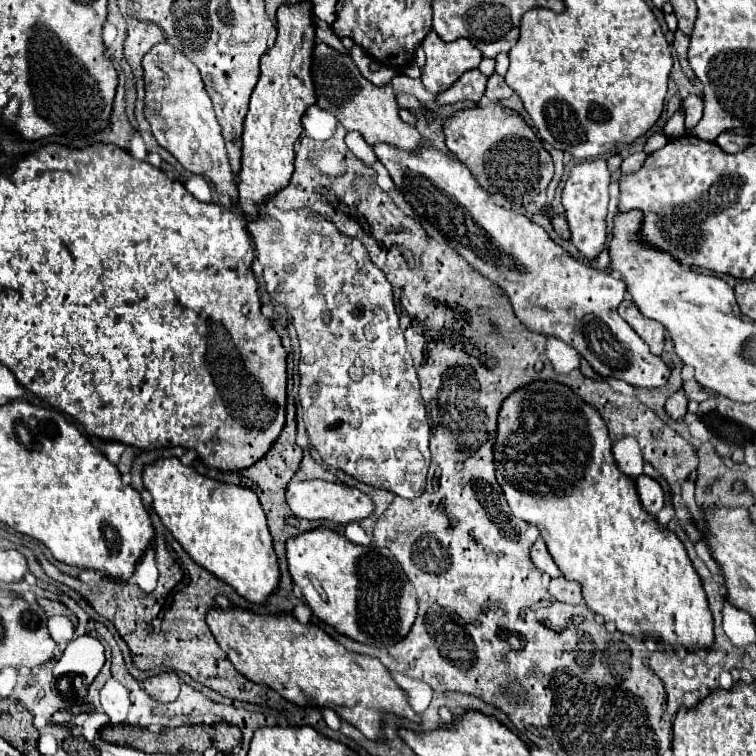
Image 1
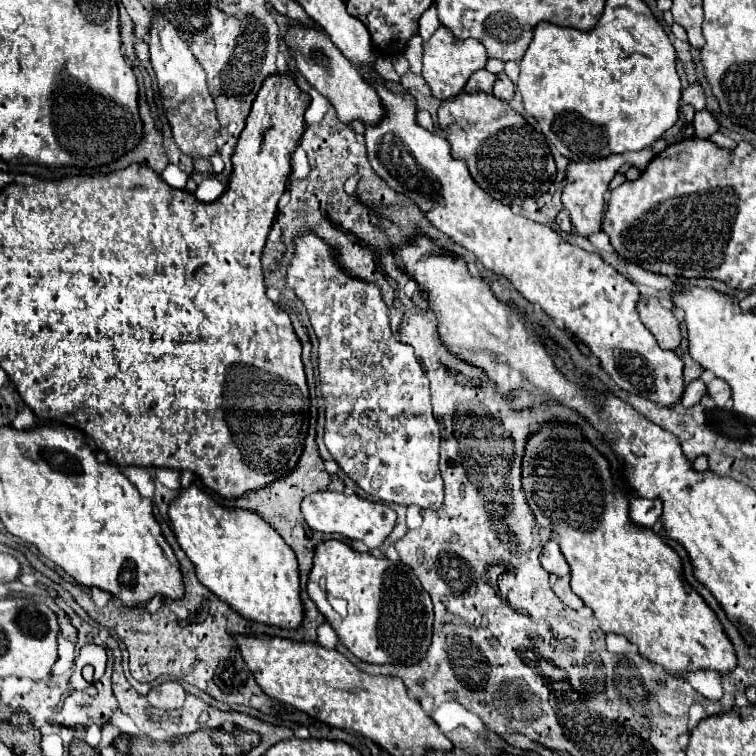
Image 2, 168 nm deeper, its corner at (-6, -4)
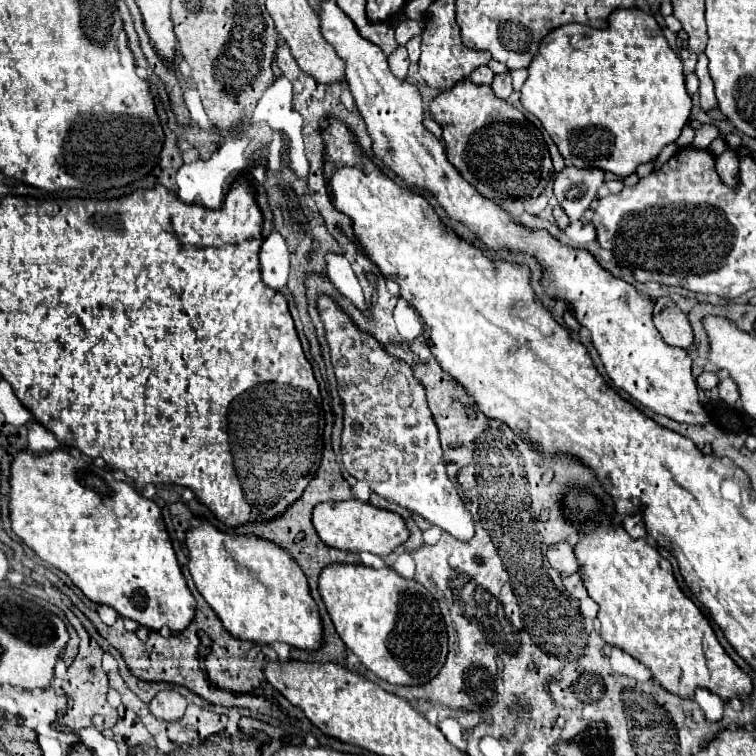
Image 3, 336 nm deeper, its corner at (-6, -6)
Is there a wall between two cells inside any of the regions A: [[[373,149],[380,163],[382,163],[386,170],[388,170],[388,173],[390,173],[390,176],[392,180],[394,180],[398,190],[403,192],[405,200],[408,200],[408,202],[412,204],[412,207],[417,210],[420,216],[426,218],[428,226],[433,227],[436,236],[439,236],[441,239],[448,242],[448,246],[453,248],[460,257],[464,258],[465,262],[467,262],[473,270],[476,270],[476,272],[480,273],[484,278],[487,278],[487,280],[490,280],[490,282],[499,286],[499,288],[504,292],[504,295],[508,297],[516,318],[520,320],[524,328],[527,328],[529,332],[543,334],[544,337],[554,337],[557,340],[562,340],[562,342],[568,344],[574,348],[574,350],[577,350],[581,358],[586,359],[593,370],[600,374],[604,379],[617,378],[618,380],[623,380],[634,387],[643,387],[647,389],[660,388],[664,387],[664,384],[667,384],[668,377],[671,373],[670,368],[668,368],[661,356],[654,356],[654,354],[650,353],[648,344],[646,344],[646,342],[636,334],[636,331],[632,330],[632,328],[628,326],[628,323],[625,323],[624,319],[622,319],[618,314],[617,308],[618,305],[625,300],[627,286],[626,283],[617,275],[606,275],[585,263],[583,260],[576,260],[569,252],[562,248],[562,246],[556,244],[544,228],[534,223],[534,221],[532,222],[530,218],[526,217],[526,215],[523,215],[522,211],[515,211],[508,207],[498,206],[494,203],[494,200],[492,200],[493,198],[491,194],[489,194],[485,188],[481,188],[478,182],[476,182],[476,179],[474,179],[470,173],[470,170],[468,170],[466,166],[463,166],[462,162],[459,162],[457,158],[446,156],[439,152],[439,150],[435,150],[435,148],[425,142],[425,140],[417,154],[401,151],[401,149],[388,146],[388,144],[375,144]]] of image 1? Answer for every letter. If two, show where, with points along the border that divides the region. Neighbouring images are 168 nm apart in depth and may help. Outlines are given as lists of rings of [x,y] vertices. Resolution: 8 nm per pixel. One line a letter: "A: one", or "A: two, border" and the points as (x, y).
A: one

